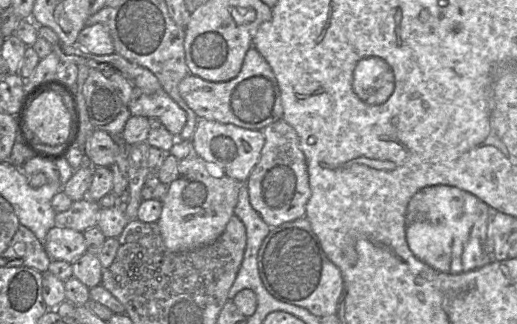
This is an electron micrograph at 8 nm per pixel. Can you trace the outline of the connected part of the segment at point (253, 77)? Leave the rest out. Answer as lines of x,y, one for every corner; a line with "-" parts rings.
253,46
247,51
239,74
227,82
210,82
188,74
178,86
186,104
199,119
232,124
249,130
262,130
278,121
283,106
277,79
267,61

